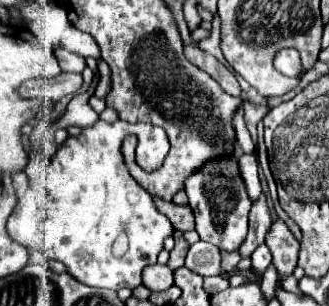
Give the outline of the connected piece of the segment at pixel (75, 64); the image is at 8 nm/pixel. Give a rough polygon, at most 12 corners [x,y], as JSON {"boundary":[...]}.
{"boundary":[[59,47],[55,51],[63,71],[81,73],[85,59]]}

